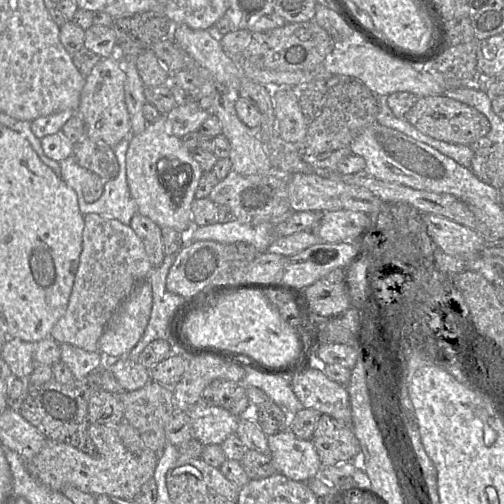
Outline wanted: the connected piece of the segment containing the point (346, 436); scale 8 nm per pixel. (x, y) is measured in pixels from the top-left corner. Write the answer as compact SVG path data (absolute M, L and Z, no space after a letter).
M320 414L311 441L322 467L358 459L360 443L351 426L339 423L329 415Z

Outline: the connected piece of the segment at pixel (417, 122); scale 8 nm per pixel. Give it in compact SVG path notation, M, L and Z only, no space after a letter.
M446 95L420 97L406 113L405 119L423 134L453 144L470 145L490 130L490 122L485 115Z

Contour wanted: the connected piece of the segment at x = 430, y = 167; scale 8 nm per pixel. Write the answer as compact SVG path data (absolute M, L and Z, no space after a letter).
M375 122L351 143L352 153L365 159L365 172L377 179L402 184L418 190L450 194L469 207L500 203L499 189L480 180L470 168L442 154L426 143Z

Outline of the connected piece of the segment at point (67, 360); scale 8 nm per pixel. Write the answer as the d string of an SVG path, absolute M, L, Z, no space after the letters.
M60 343L60 350L60 360L71 370L74 379L84 379L104 363L99 351L89 352L69 343Z

